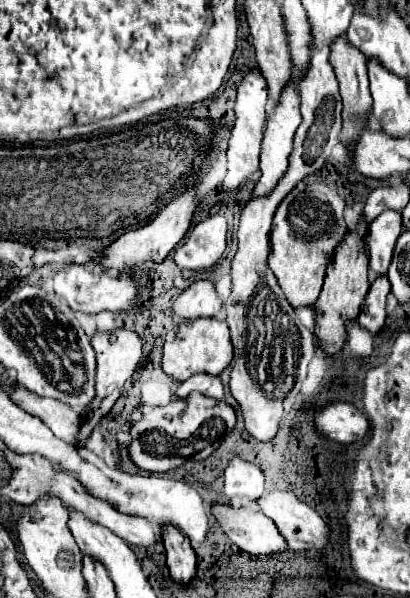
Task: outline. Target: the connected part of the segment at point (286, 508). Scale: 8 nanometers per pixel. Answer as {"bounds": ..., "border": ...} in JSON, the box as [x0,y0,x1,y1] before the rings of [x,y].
{"bounds":[256,492,328,550],"border":[[[270,492],[256,500],[260,512],[264,512],[284,536],[292,550],[322,550],[328,540],[328,526],[318,512],[300,502],[292,492]]]}

